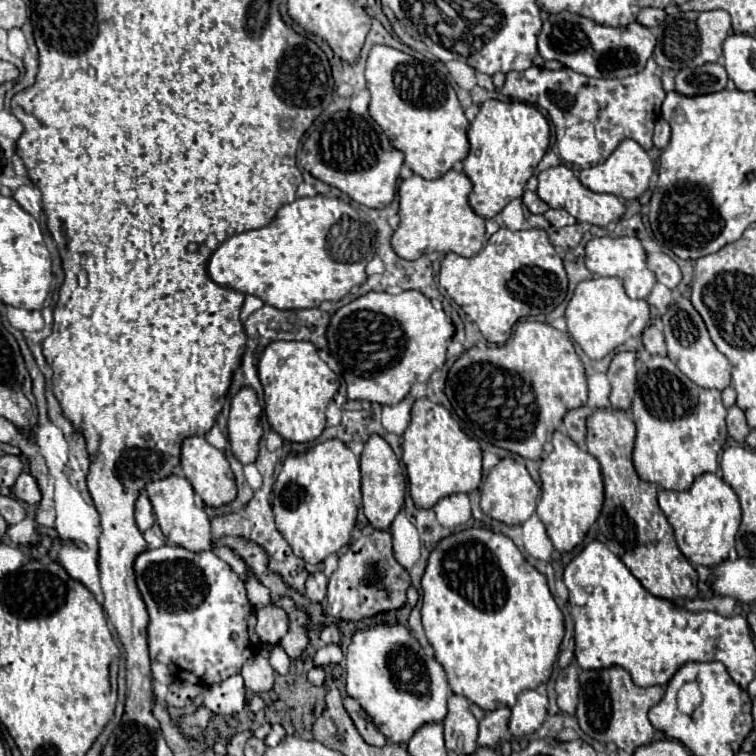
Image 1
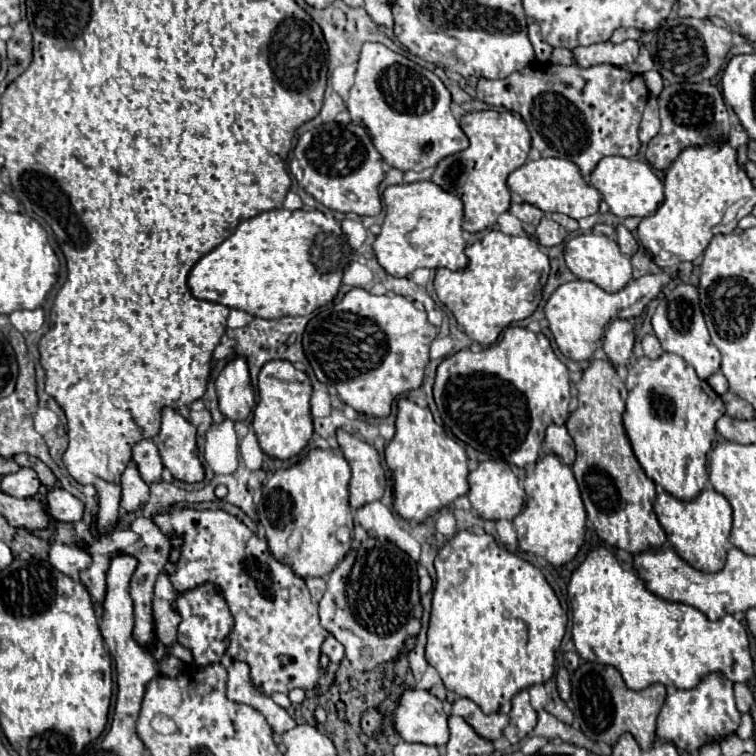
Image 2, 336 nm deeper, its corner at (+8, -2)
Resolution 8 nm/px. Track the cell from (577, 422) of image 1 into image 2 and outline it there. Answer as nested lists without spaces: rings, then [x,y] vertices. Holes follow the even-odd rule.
[[[550,425],[546,429],[546,445],[550,447],[550,451],[560,457],[566,465],[574,463],[576,451],[574,451],[574,441],[568,435],[568,429],[564,425]]]

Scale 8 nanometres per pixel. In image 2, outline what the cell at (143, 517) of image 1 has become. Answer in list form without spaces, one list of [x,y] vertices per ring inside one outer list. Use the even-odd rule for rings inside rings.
[[[128,463],[126,471],[122,473],[122,501],[120,505],[126,511],[136,511],[148,501],[148,485],[142,481],[134,463]]]

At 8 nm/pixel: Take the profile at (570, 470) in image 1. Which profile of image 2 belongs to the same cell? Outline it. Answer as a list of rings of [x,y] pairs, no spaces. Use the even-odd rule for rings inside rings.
[[[546,455],[536,461],[534,471],[526,475],[524,489],[528,495],[526,507],[520,515],[514,517],[520,549],[544,557],[554,567],[572,561],[584,543],[586,533],[586,509],[572,469],[564,465],[556,455]]]

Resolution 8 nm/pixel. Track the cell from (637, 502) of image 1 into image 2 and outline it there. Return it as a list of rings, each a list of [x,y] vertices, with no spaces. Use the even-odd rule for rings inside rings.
[[[592,359],[590,367],[584,369],[582,379],[576,383],[576,389],[578,409],[566,421],[568,433],[576,445],[572,471],[582,493],[586,515],[594,523],[598,537],[608,545],[626,549],[634,555],[650,547],[664,547],[666,533],[652,509],[656,499],[654,481],[648,479],[640,467],[622,425],[626,407],[622,395],[626,393],[624,381],[608,359]]]

